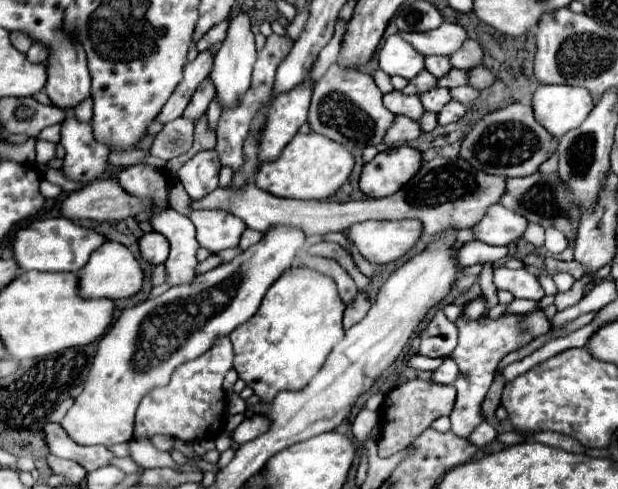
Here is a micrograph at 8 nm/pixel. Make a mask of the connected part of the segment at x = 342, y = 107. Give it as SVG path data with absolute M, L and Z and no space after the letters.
M333 62L317 82L309 108L311 130L343 144L345 148L379 146L393 118L395 116L383 106L381 92L373 78L357 68L345 68L337 62Z

